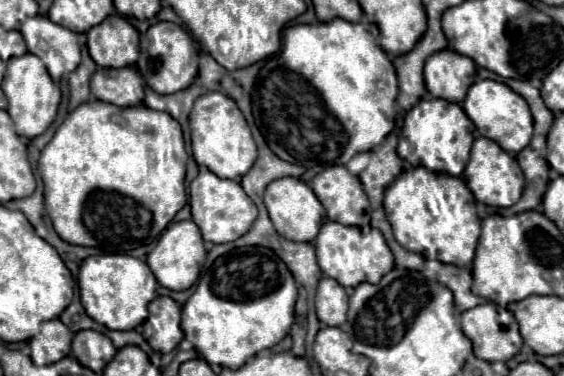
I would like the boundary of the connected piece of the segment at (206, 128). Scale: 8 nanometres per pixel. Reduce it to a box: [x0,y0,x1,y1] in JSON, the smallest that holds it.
[189,91,257,179]

